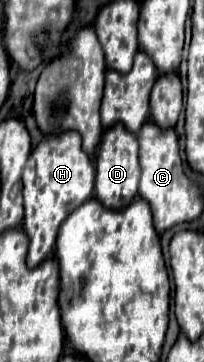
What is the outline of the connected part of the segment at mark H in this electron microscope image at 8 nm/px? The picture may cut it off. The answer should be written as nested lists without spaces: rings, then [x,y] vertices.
[[[65,132],[63,136],[47,136],[31,152],[23,170],[23,200],[25,218],[23,230],[29,236],[27,266],[35,268],[47,256],[51,256],[57,230],[61,222],[85,200],[93,196],[95,184],[95,160],[81,150],[77,132]]]

